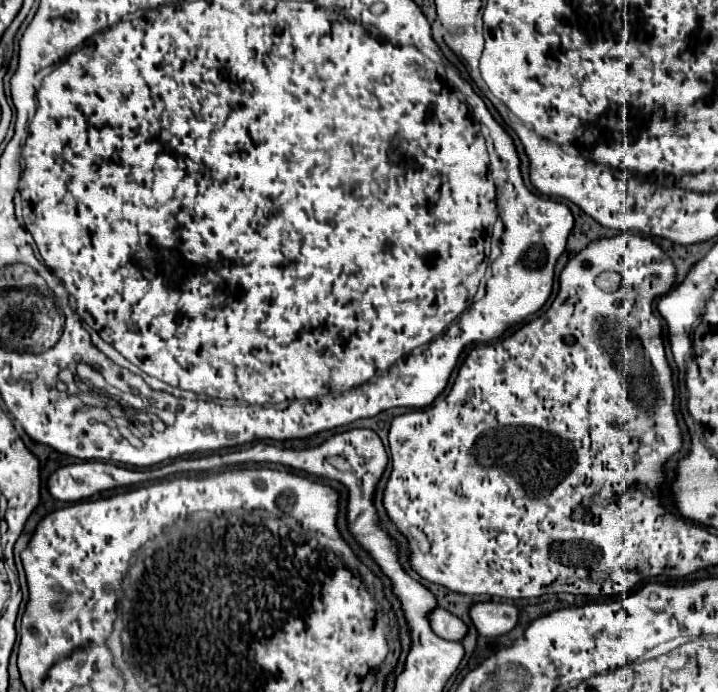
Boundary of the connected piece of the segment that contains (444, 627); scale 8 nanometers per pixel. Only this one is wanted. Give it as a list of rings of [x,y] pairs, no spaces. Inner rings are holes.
[[[437,607],[433,613],[431,613],[431,625],[433,625],[433,631],[439,635],[439,637],[443,637],[443,639],[447,639],[447,641],[463,641],[463,637],[467,635],[467,625],[459,619],[459,617],[455,617],[455,615],[451,615],[449,611],[445,611],[445,609],[441,609],[441,607]]]

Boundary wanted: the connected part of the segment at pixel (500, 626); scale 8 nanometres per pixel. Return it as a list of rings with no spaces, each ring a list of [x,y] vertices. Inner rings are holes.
[[[477,603],[471,607],[471,619],[481,635],[497,637],[509,633],[517,621],[519,611],[511,603]]]

